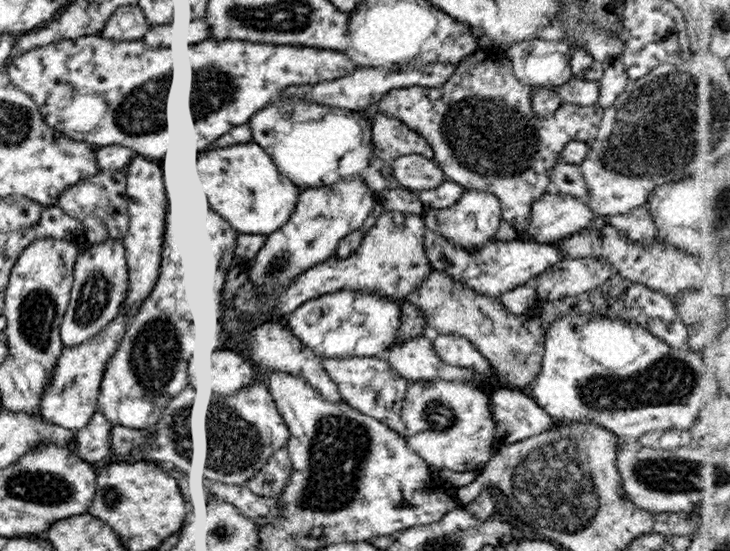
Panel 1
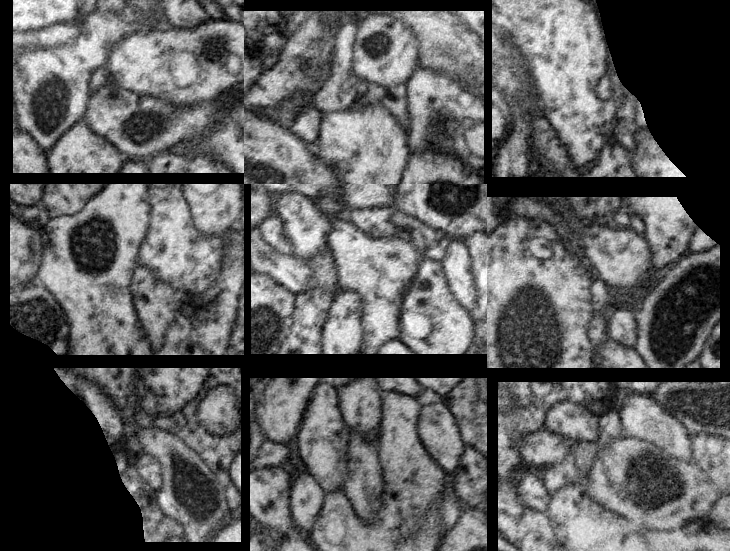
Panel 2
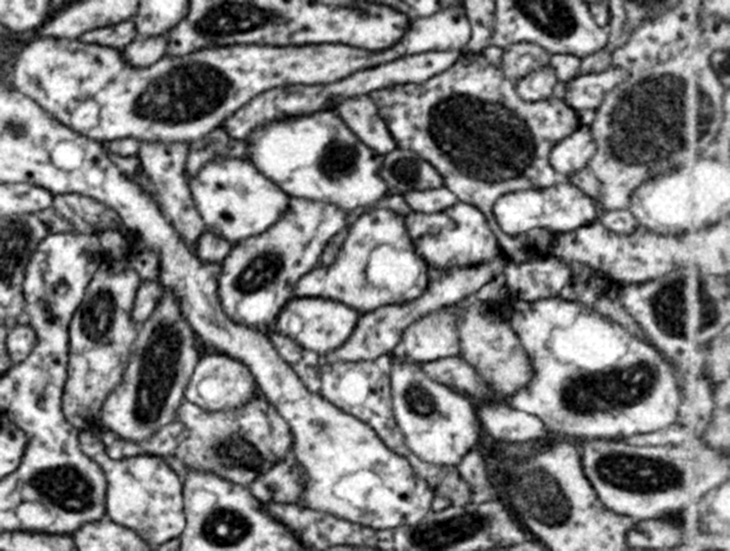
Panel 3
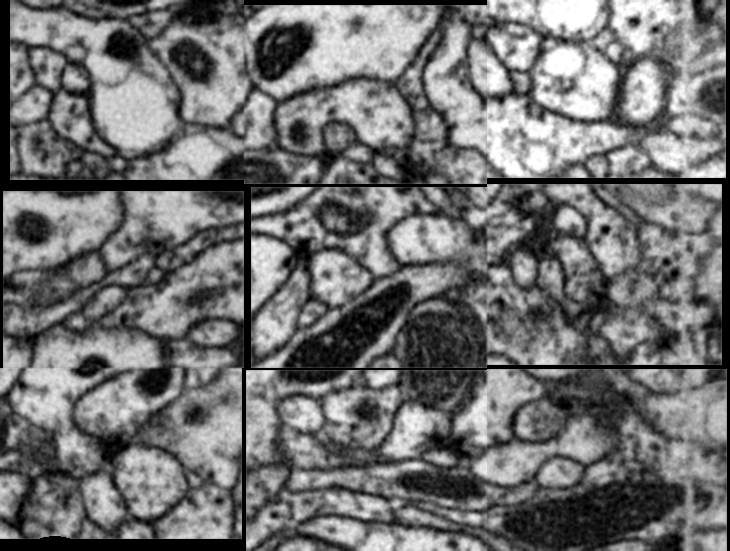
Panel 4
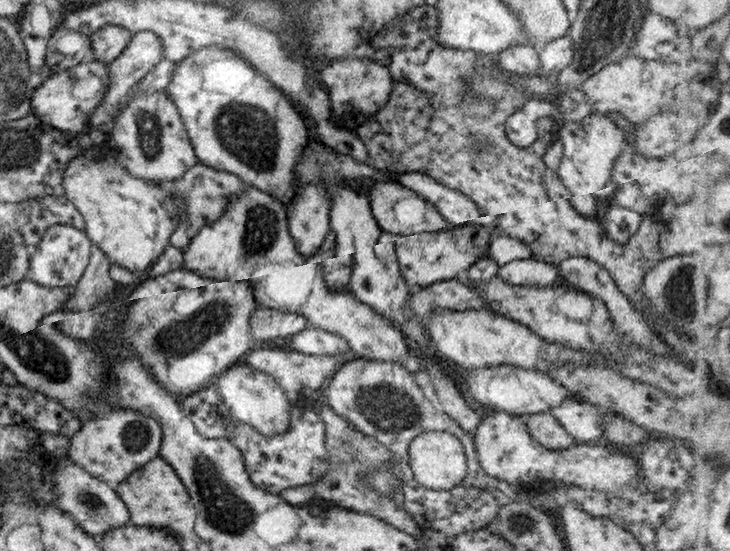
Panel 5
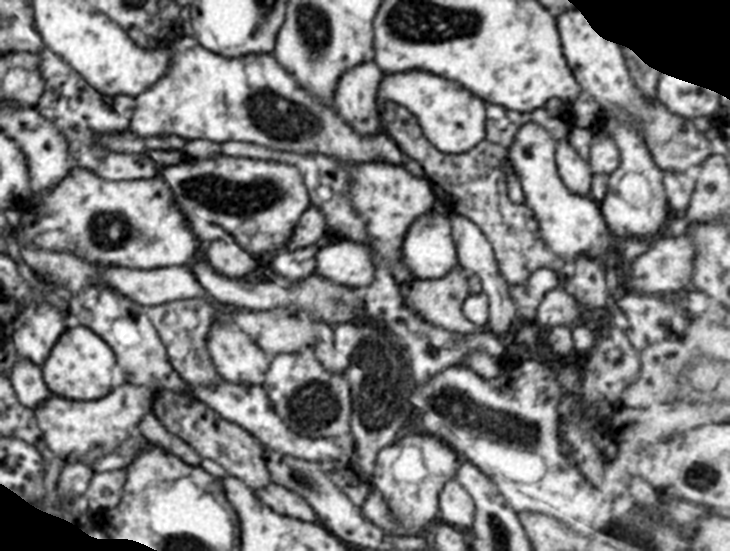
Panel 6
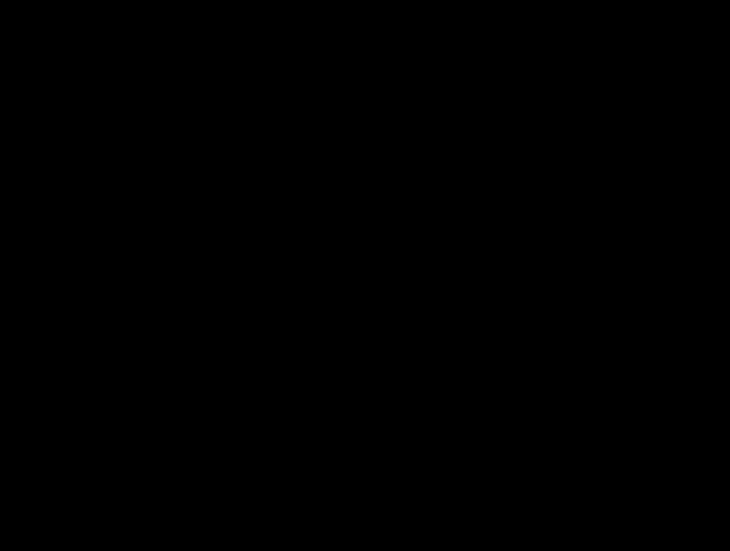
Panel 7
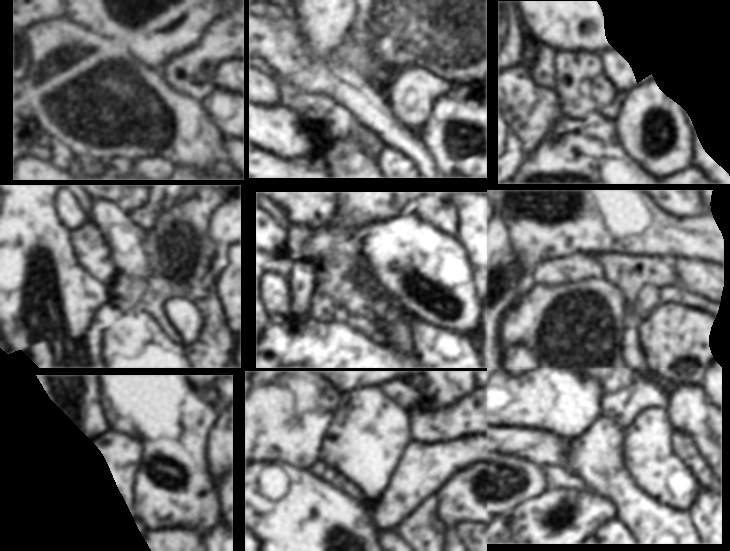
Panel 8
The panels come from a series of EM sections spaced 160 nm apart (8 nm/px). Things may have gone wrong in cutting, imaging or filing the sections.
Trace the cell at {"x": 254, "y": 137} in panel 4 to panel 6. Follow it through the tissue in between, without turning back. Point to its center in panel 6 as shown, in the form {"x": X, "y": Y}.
{"x": 354, "y": 94}

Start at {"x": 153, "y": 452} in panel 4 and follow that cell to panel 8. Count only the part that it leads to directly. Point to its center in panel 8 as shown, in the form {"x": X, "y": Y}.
{"x": 681, "y": 343}

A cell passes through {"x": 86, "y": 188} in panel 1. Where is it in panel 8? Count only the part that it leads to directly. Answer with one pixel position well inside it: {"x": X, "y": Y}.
{"x": 424, "y": 530}

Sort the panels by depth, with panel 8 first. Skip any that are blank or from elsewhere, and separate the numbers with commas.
8, 1, 3, 2, 5, 6, 4

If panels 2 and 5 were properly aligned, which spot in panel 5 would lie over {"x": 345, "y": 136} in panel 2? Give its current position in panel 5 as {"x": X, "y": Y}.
{"x": 214, "y": 227}

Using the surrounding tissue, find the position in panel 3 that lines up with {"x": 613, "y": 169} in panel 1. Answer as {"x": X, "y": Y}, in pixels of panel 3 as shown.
{"x": 603, "y": 169}

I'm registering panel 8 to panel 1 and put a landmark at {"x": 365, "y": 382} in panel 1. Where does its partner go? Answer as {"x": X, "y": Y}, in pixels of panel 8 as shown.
{"x": 483, "y": 235}

